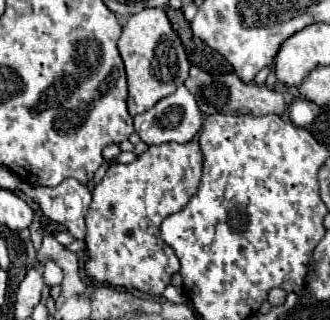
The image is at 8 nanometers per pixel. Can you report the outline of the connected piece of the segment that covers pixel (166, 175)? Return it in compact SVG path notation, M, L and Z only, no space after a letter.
M195 140L185 144L159 144L149 146L147 152L143 152L137 162L133 164L115 164L107 170L105 178L95 186L93 198L89 204L89 212L85 216L87 220L87 274L103 284L111 286L123 286L123 288L135 288L153 296L163 294L167 284L171 282L171 276L179 272L179 260L173 254L173 250L161 240L159 226L169 216L181 210L185 202L197 192L199 180L201 180L201 168L203 168L203 154Z

